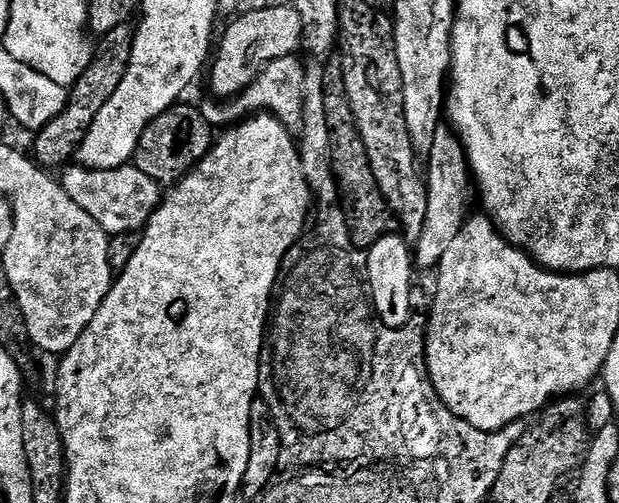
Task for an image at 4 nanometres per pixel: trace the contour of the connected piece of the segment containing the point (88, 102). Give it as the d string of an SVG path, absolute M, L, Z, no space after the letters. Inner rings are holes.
M129 24L121 25L101 34L99 41L102 42L97 42L92 63L70 89L70 98L64 111L60 111L60 115L56 115L56 119L52 119L52 123L48 123L48 127L39 129L33 134L33 160L47 171L55 171L54 169L58 168L61 170L77 158L80 143L84 143L84 135L88 135L88 127L92 127L96 115L100 115L104 103L108 103L108 99L112 99L116 87L120 87L120 83L124 79L132 55L134 29Z

